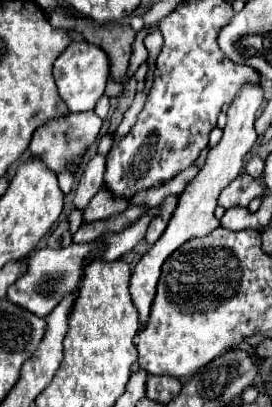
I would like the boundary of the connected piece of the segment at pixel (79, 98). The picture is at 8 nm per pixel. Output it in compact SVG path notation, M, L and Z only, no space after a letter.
M71 43L55 61L53 67L53 75L55 75L55 83L59 89L61 99L65 101L65 105L69 107L71 113L81 113L81 111L91 111L95 107L95 103L99 101L99 97L105 93L105 85L109 79L109 59L107 53L93 45L93 43Z

